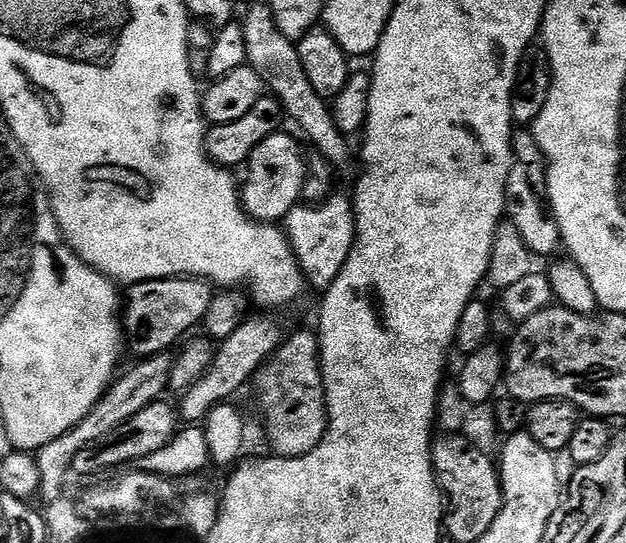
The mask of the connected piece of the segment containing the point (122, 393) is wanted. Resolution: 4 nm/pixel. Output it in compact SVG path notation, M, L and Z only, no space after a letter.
M162 352L135 362L135 365L124 376L122 373L103 393L103 397L96 402L93 410L89 410L89 414L85 414L85 418L76 428L69 429L65 434L61 434L61 438L57 438L39 449L37 459L43 479L41 496L42 499L45 498L44 501L50 502L61 496L64 491L62 490L63 475L69 472L73 458L77 454L81 454L81 450L85 450L85 446L89 446L97 438L109 434L109 430L113 430L118 424L129 422L129 418L133 418L133 414L137 414L140 410L145 410L145 406L164 399L165 393L171 386L174 365L175 356L171 352Z

